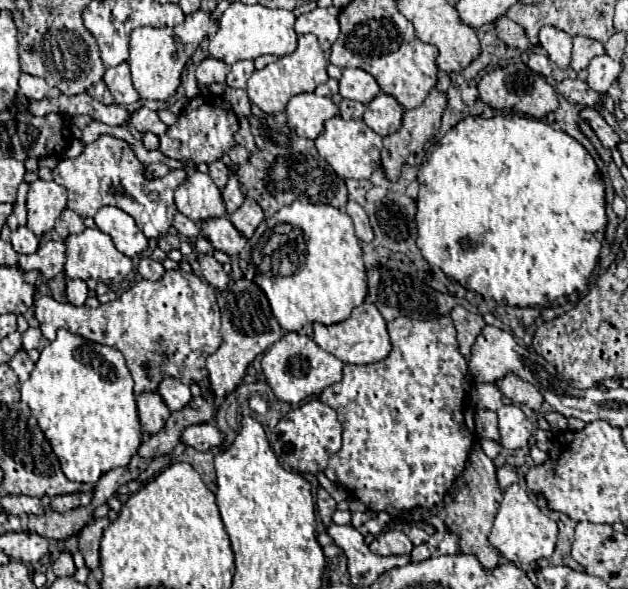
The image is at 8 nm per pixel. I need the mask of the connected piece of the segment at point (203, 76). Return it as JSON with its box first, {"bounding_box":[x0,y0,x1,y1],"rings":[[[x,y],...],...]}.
{"bounding_box":[197,57,229,85],"rings":[[[207,57],[199,63],[197,67],[197,81],[201,85],[213,85],[213,83],[225,83],[225,77],[227,77],[227,71],[229,71],[229,65],[219,61],[219,59],[213,59],[213,57]]]}

